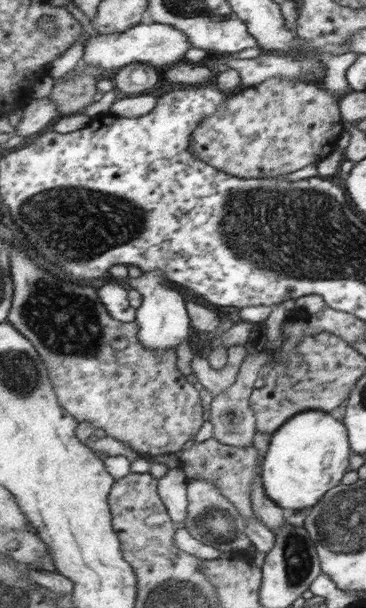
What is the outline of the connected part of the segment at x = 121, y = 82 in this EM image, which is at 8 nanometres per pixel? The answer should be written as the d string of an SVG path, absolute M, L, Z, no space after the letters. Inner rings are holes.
M133 63L122 68L115 77L116 86L126 96L141 95L155 88L161 80L161 70L147 63Z

